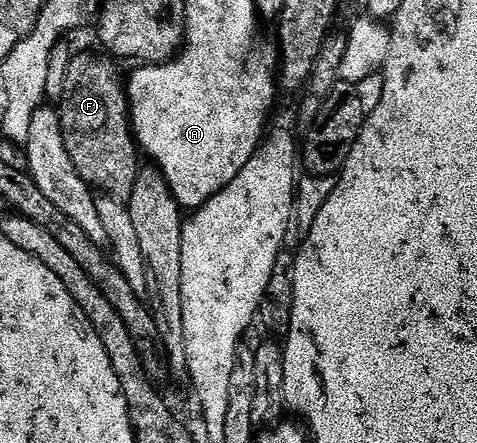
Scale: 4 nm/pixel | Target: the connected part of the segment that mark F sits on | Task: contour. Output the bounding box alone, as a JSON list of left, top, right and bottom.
[60,54,138,201]

